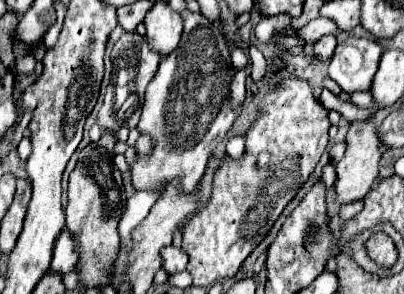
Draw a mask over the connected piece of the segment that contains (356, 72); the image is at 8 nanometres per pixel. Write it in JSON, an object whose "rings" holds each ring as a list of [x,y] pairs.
{"rings":[[[350,37],[336,47],[330,59],[328,75],[346,93],[368,91],[372,85],[372,77],[378,69],[382,51],[384,49],[380,47],[378,41]]]}

